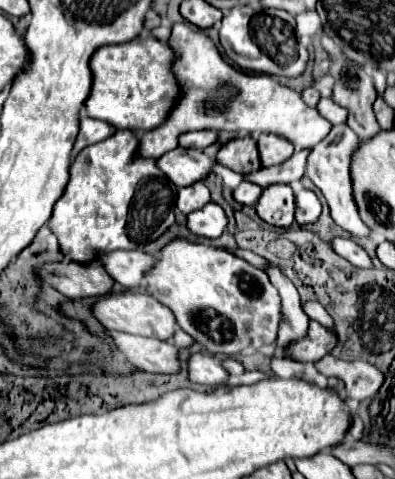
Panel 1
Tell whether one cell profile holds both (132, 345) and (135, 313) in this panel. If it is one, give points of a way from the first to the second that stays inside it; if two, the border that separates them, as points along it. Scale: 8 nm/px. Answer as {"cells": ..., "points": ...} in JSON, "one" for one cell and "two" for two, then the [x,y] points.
{"cells":"two","points":[[106,329],[117,330],[120,332],[125,332],[128,334],[138,336],[156,337],[160,340],[165,341],[172,340]]}

